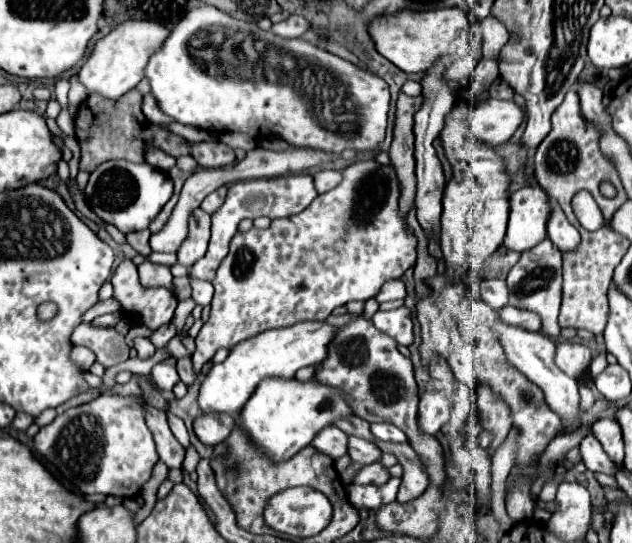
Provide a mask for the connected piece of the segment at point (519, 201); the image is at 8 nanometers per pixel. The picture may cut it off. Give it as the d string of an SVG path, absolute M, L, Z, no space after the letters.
M524 187L510 195L510 219L504 237L504 247L526 251L546 239L546 223L552 205L540 187Z

